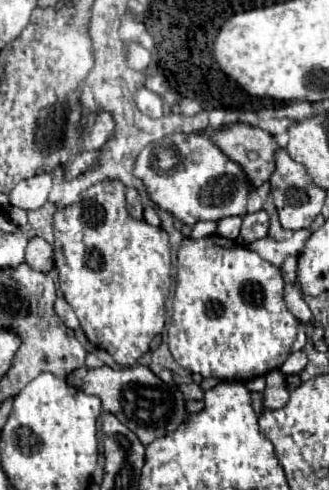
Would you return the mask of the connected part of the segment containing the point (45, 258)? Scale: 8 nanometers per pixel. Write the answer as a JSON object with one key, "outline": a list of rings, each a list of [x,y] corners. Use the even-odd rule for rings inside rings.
{"outline":[[[30,238],[26,264],[38,272],[48,274],[54,268],[54,246],[48,244],[44,238]]]}

